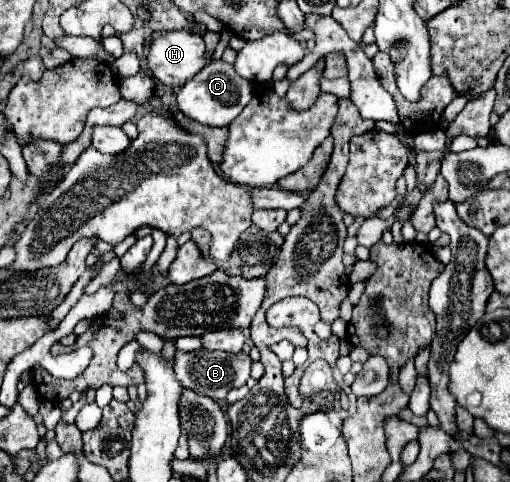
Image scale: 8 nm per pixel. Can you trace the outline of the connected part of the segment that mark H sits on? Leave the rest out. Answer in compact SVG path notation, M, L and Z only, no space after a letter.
M192 31L162 33L150 43L148 69L164 85L178 89L204 65L204 39Z

